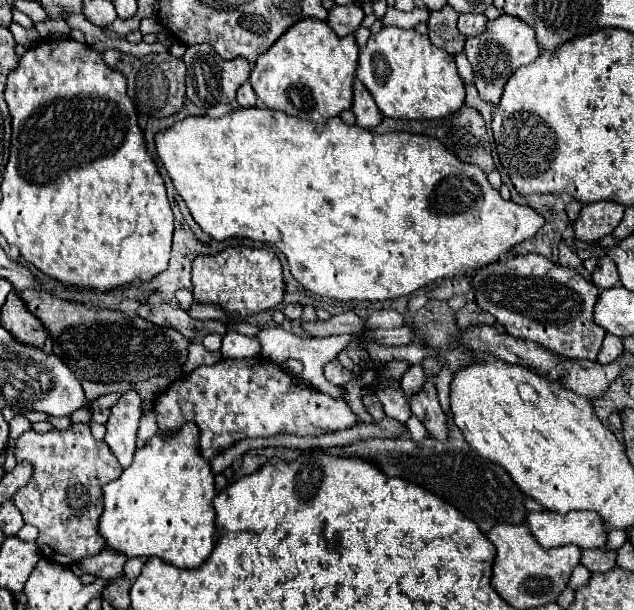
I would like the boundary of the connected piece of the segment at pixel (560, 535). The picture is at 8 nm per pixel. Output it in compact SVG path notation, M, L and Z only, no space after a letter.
M527 512L525 524L543 548L557 548L557 546L567 546L567 544L575 544L581 550L583 548L601 548L607 538L607 532L595 512L569 512L565 516L553 514L553 512Z

